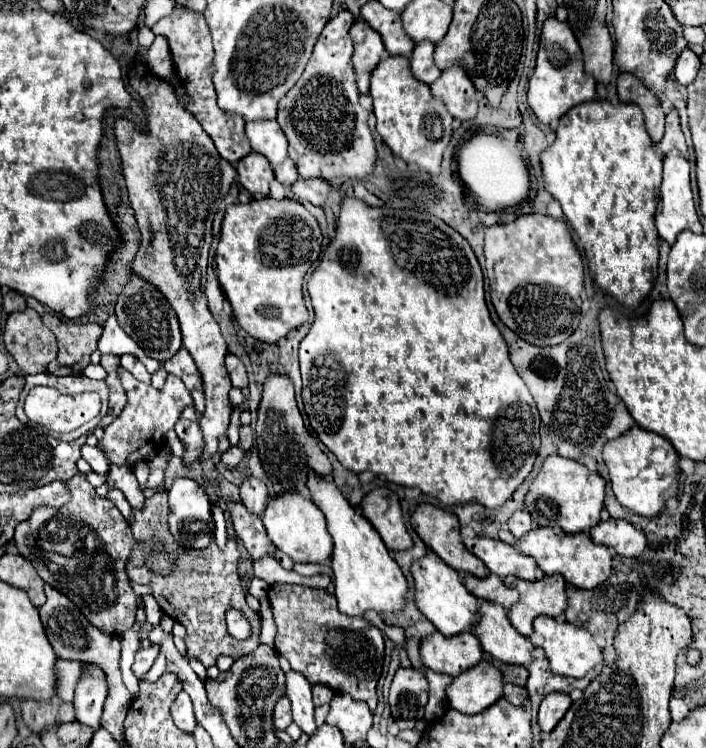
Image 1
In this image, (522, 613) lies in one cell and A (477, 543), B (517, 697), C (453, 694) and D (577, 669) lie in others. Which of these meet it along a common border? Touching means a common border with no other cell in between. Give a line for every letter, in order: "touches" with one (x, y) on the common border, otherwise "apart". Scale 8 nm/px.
A: touches (520, 578)
B: apart
C: apart
D: touches (543, 615)

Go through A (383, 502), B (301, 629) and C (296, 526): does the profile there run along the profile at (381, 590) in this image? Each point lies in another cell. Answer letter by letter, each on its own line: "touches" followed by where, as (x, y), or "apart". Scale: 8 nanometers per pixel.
A: touches (377, 533)
B: touches (343, 612)
C: touches (325, 527)

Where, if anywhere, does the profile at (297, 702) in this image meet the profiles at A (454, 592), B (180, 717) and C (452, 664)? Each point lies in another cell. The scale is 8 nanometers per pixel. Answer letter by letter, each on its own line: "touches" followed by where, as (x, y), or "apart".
A: apart
B: apart
C: apart

